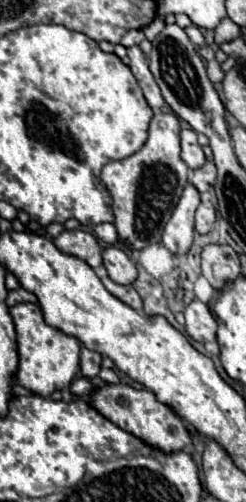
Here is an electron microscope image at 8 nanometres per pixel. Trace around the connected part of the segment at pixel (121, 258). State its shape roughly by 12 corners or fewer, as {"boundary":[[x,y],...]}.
{"boundary":[[120,247],[104,249],[108,277],[134,283],[136,265]]}

